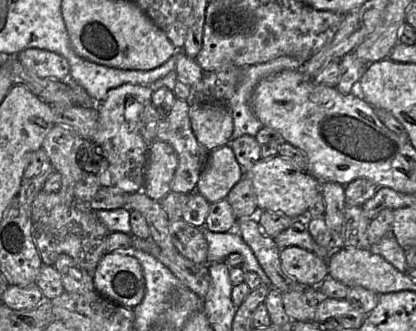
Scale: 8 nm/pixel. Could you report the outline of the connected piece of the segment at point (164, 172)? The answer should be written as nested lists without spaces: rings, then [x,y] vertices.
[[[156,139],[149,146],[144,174],[143,191],[156,201],[161,201],[169,192],[178,166],[178,155],[167,142]]]

